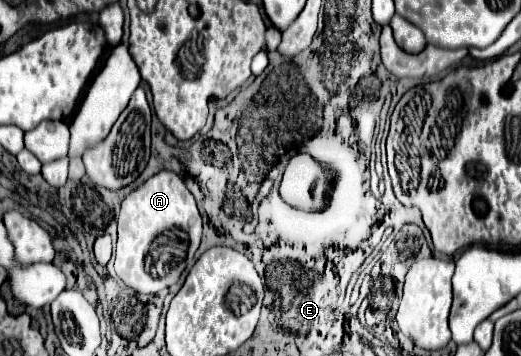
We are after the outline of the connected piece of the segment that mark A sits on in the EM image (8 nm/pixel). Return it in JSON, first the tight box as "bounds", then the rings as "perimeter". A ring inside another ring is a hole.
{"bounds":[115,172,203,294],"perimeter":[[[159,172],[153,178],[149,178],[145,184],[141,184],[137,190],[133,190],[123,202],[119,212],[119,238],[115,246],[115,272],[117,276],[135,292],[149,294],[149,278],[153,278],[145,270],[145,256],[149,252],[149,244],[165,230],[179,228],[187,232],[191,240],[191,254],[198,250],[203,223],[195,198],[185,186],[183,178],[175,172]]]}

